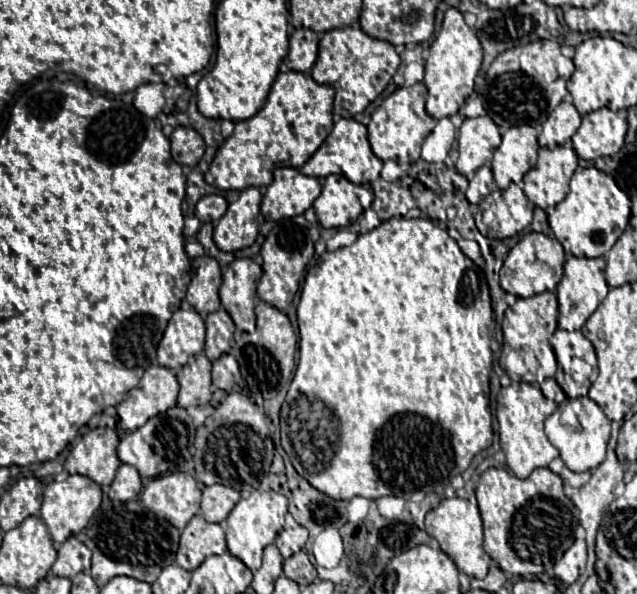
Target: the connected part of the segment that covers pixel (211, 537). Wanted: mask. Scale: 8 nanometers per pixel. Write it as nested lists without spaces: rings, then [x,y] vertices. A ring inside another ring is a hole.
[[[195,515],[189,525],[183,529],[181,535],[183,547],[179,543],[179,551],[177,551],[177,565],[183,563],[183,555],[187,555],[187,559],[193,559],[195,567],[199,567],[207,557],[211,555],[221,555],[227,551],[227,543],[225,543],[225,531],[221,525],[217,523],[207,523],[201,515]]]

